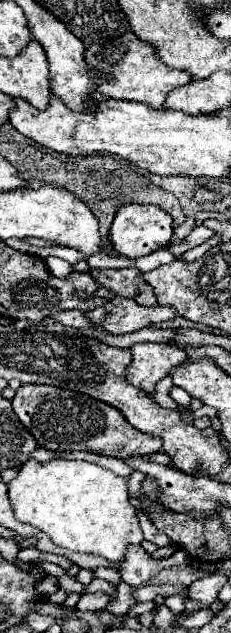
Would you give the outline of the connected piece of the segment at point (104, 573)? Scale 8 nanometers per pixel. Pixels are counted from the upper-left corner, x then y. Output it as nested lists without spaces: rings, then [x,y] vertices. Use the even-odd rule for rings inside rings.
[[[95,568],[93,569],[94,575],[97,578],[105,578],[107,582],[111,582],[113,586],[117,586],[117,582],[121,580],[119,572],[115,568]]]

